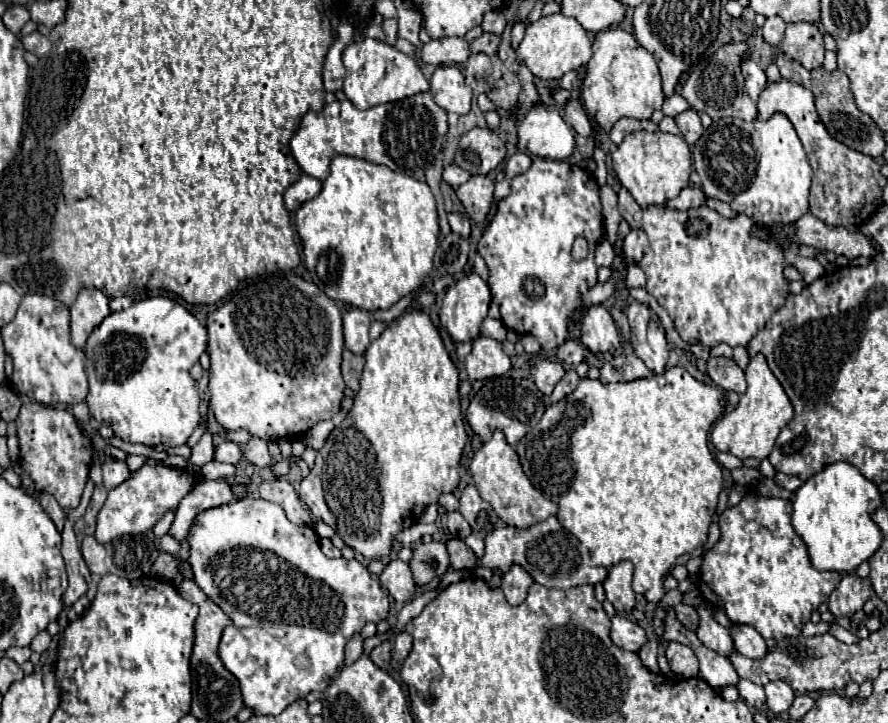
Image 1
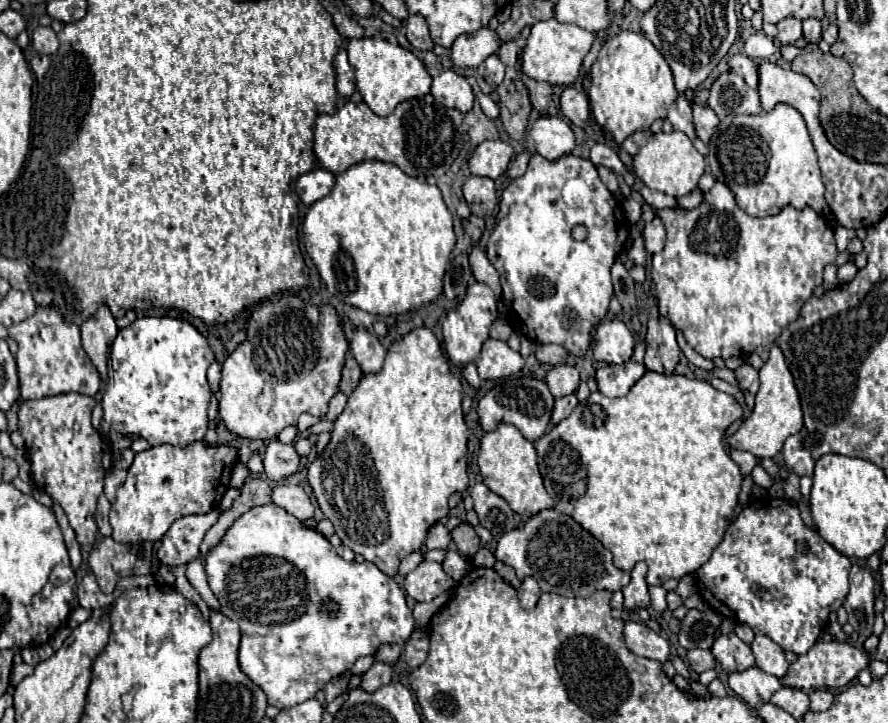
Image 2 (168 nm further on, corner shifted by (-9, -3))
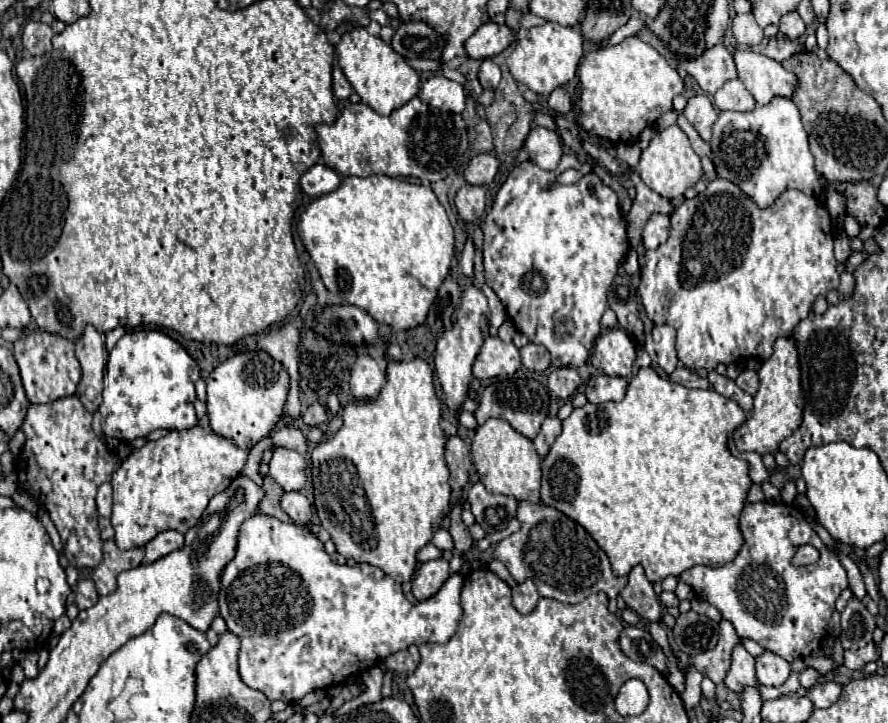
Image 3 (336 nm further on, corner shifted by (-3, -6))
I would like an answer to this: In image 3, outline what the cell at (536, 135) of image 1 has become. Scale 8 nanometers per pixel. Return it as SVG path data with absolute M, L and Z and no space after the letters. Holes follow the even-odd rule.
M532 127L524 143L530 161L546 171L554 171L562 157L562 139L556 131L546 127Z

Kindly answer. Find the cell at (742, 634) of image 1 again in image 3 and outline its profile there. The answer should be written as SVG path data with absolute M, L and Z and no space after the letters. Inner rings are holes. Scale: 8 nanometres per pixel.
M764 651L756 657L756 677L760 685L782 685L790 677L790 663L770 651Z

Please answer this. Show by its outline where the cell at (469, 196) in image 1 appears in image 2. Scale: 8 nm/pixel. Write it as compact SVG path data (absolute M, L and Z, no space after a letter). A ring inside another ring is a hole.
M470 176L464 182L464 194L466 194L466 204L470 208L472 214L486 218L494 212L494 208L498 206L498 198L496 198L496 188L494 188L494 180L490 178L480 178L480 176Z

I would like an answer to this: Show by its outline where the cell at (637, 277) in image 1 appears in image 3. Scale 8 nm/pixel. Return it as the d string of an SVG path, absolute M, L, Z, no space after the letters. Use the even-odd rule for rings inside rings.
M630 249L630 251L628 251L628 255L626 255L626 259L624 259L624 265L622 265L622 267L624 267L626 275L634 275L634 273L638 273L638 271L640 271L636 249Z

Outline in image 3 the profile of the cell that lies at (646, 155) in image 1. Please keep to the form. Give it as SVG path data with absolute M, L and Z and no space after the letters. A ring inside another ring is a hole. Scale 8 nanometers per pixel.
M672 125L664 131L660 131L650 145L642 151L640 163L634 167L634 171L642 177L642 181L656 191L658 195L666 197L666 199L680 199L684 195L684 191L688 187L692 187L700 177L702 177L702 165L700 165L700 157L692 151L686 133L678 127Z

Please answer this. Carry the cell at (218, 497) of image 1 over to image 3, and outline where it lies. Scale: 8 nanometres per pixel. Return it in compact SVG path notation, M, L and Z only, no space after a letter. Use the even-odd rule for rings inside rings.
M174 529L162 531L150 543L146 543L144 563L154 563L154 561L158 561L182 547L184 547L184 535L180 531L174 531Z

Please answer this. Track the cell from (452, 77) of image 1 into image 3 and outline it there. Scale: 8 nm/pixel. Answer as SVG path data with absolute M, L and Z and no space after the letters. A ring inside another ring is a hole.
M436 75L424 81L420 89L420 99L440 111L450 113L462 113L466 107L464 87L456 81L446 79L444 75Z

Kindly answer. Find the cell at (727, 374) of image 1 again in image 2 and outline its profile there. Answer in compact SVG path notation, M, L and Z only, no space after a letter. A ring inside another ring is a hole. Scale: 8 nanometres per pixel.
M742 364L742 366L736 370L736 378L738 378L738 384L740 384L742 390L752 392L752 394L758 392L758 388L760 388L758 370L754 370L750 364Z

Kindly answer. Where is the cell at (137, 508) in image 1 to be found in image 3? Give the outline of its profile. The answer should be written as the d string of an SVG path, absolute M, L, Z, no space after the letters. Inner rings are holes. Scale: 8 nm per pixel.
M202 427L172 431L158 441L150 441L144 447L134 449L112 475L114 507L110 521L118 549L124 551L144 547L166 529L176 529L182 533L192 529L210 499L216 493L222 493L242 471L248 453L248 449L240 449L234 441L216 433L212 435L212 431Z

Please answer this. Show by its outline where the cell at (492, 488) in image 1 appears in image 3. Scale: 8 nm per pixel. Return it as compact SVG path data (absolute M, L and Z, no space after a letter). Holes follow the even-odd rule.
M488 419L476 429L472 439L472 461L482 485L490 493L500 493L516 499L518 503L540 503L540 455L530 439L520 435L504 419Z

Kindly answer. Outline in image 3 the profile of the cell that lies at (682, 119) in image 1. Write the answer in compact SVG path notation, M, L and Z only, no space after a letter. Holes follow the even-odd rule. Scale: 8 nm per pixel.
M694 95L688 99L688 105L682 113L692 123L692 127L698 131L698 135L704 141L710 141L712 125L718 117L718 109L710 103L710 99L706 95Z

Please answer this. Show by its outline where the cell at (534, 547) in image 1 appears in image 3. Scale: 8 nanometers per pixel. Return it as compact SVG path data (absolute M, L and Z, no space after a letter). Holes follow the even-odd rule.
M520 503L516 517L522 523L520 531L502 539L492 555L492 559L508 567L516 583L532 579L540 597L550 597L562 603L580 603L598 591L616 599L624 589L626 577L616 577L612 573L606 553L576 521L542 503Z

